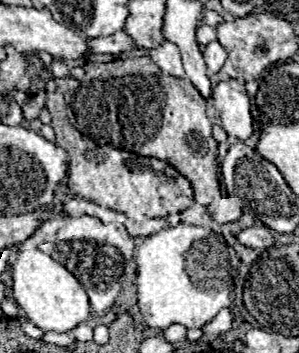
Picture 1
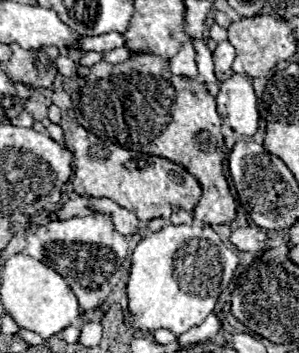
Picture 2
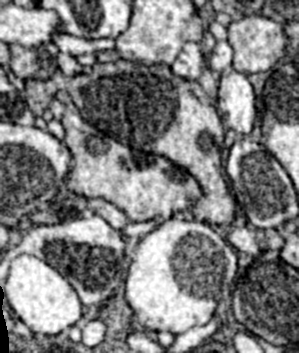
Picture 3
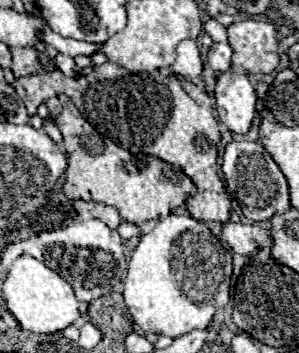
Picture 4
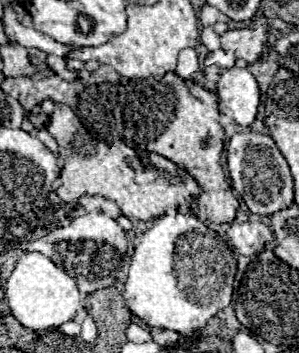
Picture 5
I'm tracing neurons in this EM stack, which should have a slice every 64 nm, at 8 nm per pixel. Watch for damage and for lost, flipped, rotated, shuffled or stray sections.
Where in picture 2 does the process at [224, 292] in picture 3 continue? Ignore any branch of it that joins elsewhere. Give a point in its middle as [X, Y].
[175, 278]

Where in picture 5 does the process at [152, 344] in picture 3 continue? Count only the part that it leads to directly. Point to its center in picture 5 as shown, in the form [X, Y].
[137, 333]

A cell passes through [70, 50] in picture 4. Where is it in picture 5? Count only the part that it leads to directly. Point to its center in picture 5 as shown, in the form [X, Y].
[25, 37]

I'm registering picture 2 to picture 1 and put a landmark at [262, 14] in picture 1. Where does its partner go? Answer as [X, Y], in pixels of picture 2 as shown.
[268, 14]

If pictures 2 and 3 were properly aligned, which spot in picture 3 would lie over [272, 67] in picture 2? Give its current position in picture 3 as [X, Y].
[272, 66]

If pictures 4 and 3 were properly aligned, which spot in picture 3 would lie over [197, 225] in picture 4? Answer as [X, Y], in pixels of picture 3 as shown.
[201, 228]

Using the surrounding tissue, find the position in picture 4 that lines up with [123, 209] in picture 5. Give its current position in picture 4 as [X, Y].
[119, 215]

